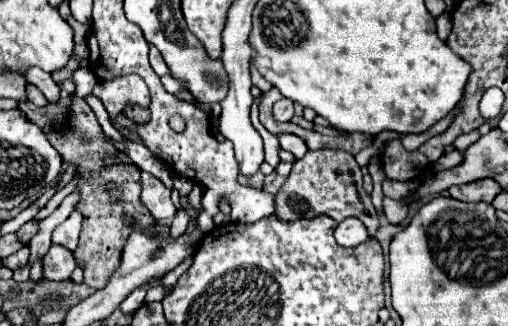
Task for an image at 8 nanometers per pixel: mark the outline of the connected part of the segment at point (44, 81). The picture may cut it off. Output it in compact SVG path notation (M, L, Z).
M34 66L32 70L24 70L22 76L26 78L26 82L38 86L38 90L42 90L42 94L48 98L48 102L58 102L60 88L56 86L56 82L50 78L48 72L44 72L38 66Z

